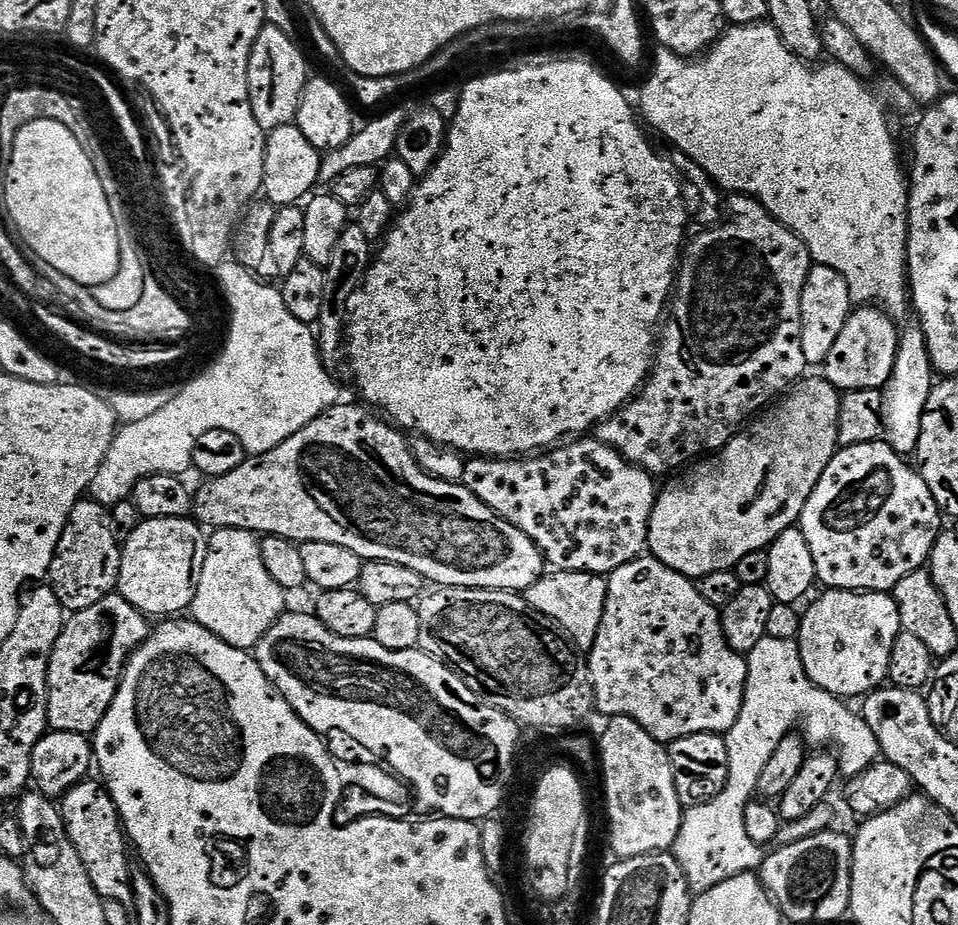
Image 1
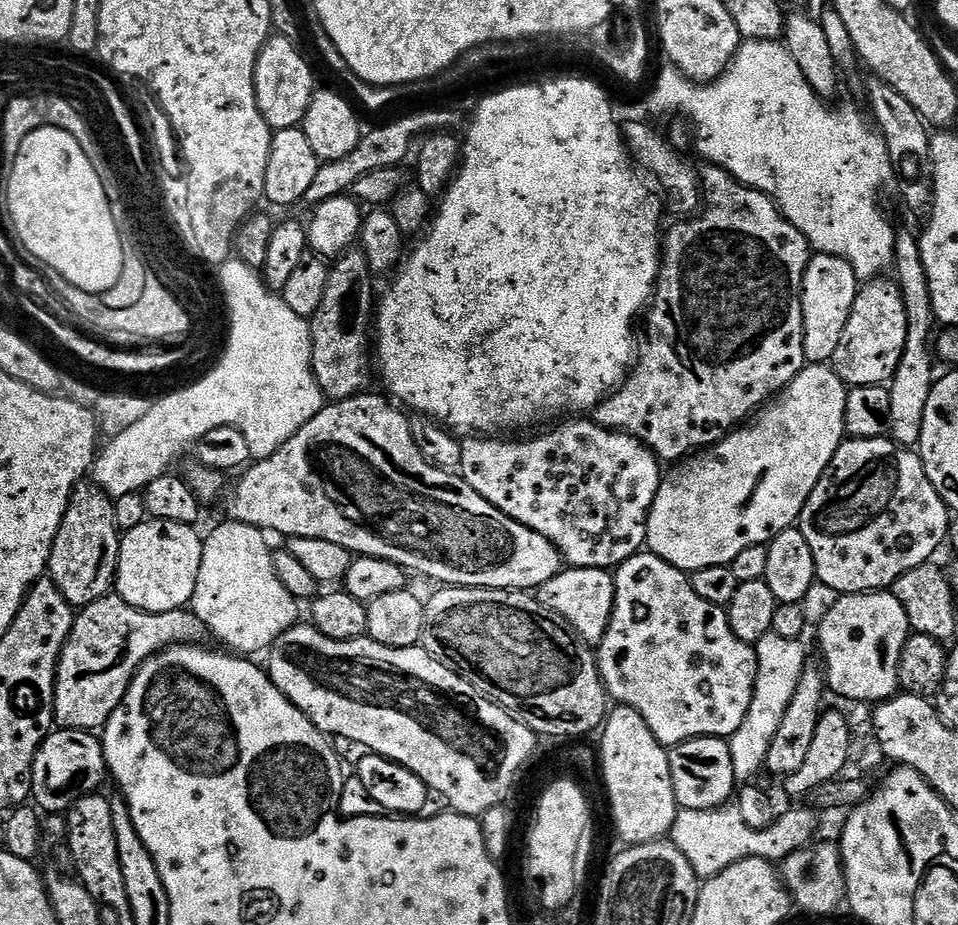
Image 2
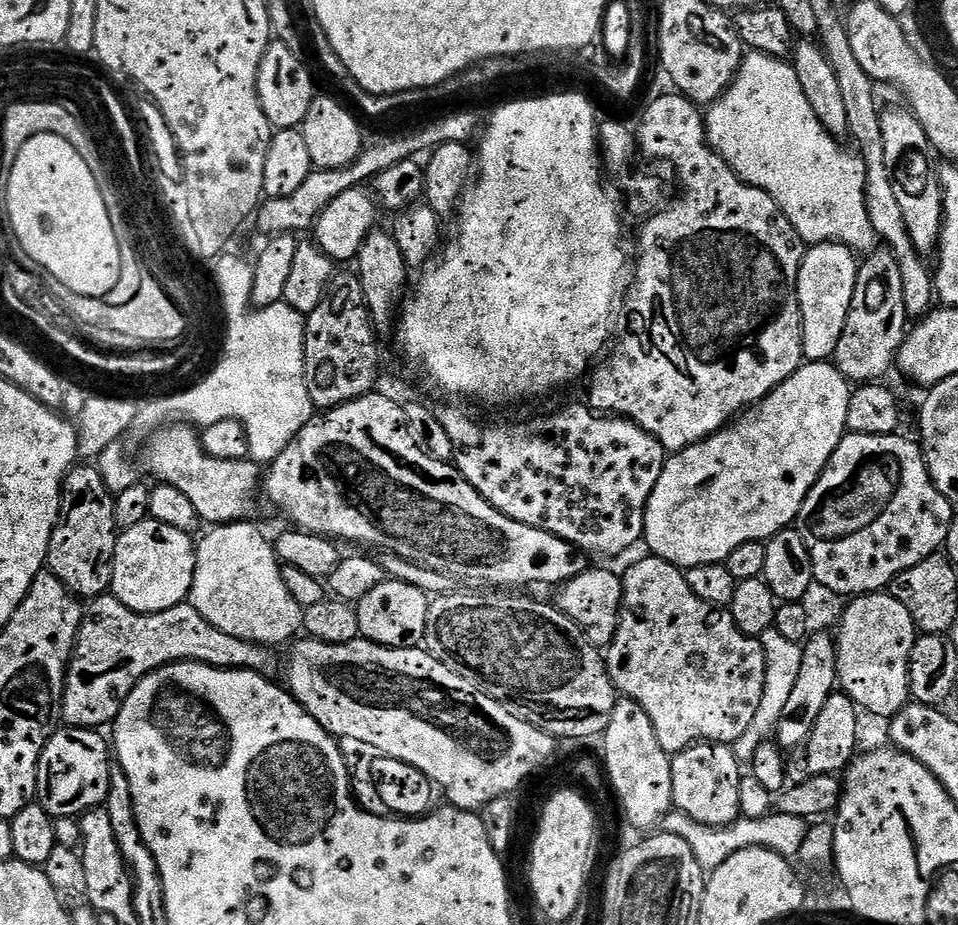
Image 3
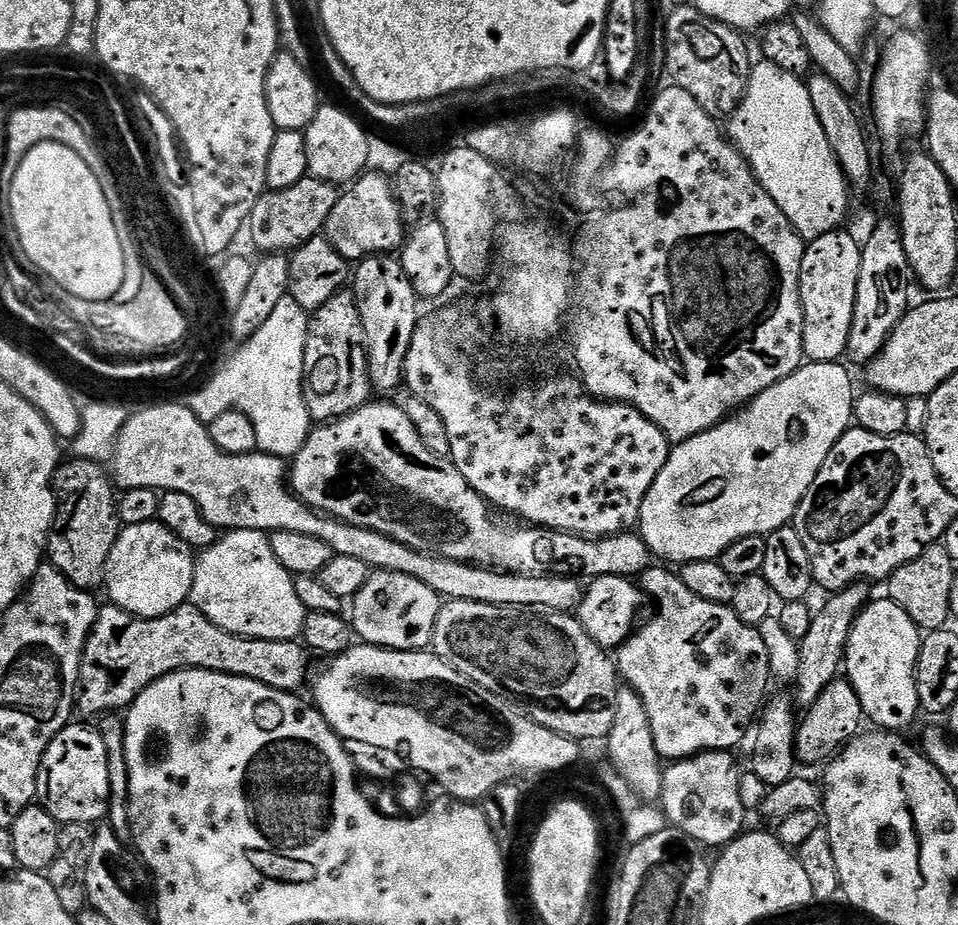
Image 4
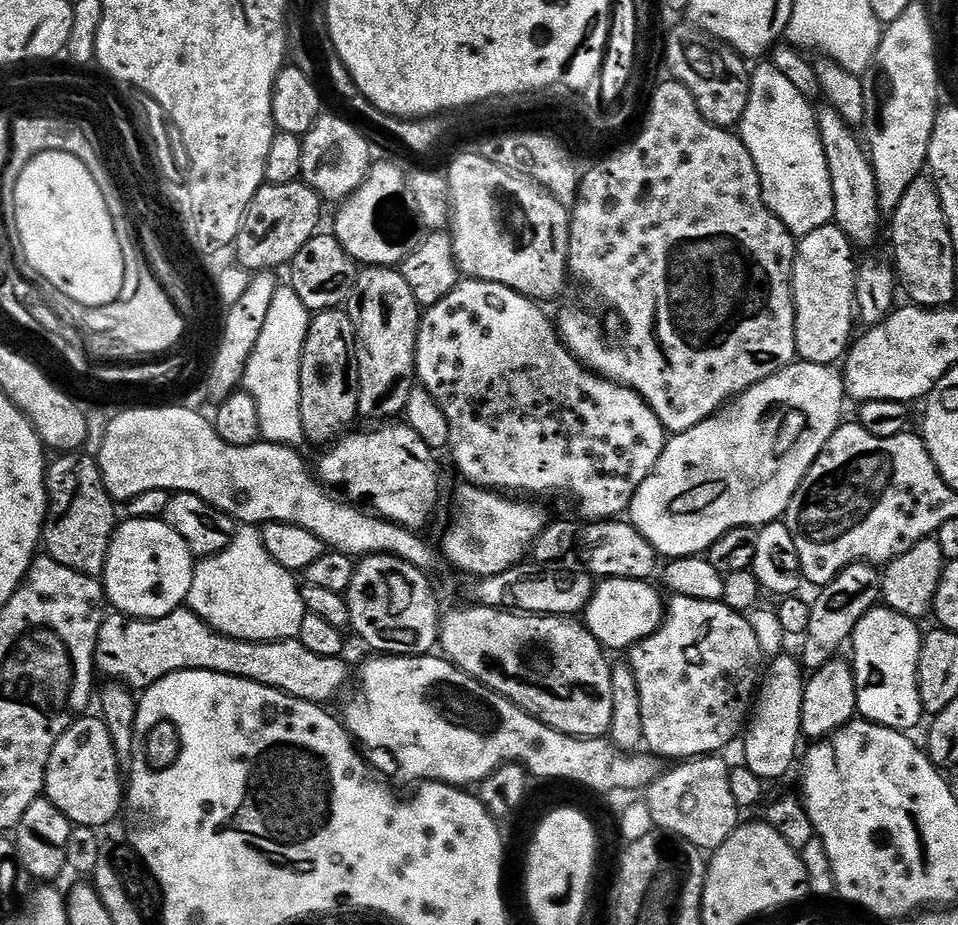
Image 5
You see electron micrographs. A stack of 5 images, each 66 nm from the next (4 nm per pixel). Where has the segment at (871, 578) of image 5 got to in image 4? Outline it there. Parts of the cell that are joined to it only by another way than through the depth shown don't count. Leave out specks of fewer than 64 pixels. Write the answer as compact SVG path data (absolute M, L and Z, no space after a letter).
M857 582L849 588L843 588L841 592L831 593L820 614L818 612L813 615L810 630L807 631L806 636L798 642L800 649L798 650L798 674L794 681L794 687L796 687L794 700L799 707L801 704L801 709L809 709L833 680L841 675L850 630L856 619L860 617L860 611L870 600L868 588L867 583Z

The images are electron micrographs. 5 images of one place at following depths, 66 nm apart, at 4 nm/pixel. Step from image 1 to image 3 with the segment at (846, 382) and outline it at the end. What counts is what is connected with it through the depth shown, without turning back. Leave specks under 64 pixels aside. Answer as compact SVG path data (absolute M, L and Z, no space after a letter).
M877 247L859 261L850 314L836 347L836 368L849 382L883 381L884 375L897 363L909 324L898 262L887 247Z

